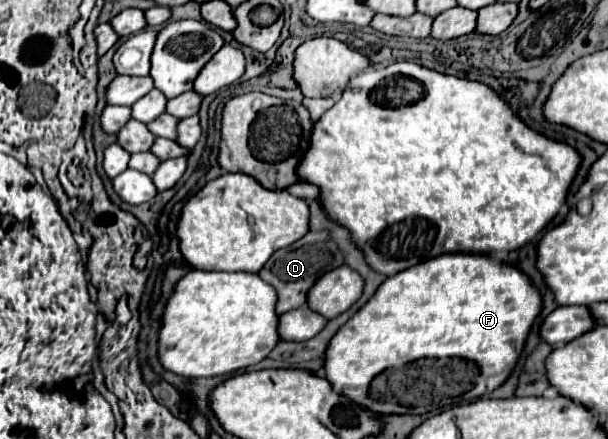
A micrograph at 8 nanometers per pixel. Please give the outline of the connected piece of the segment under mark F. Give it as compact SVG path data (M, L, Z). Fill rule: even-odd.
M470 252L442 254L408 270L402 270L392 278L386 278L374 298L360 312L356 312L356 316L346 322L332 338L326 350L326 378L346 398L382 414L380 400L370 396L370 382L374 380L374 376L378 376L386 368L404 366L407 362L420 358L466 358L476 362L482 372L480 378L474 380L474 390L462 394L462 400L474 400L482 394L490 394L508 380L540 312L542 296L538 288L532 284L532 278L514 264L498 260L496 278L496 258Z

